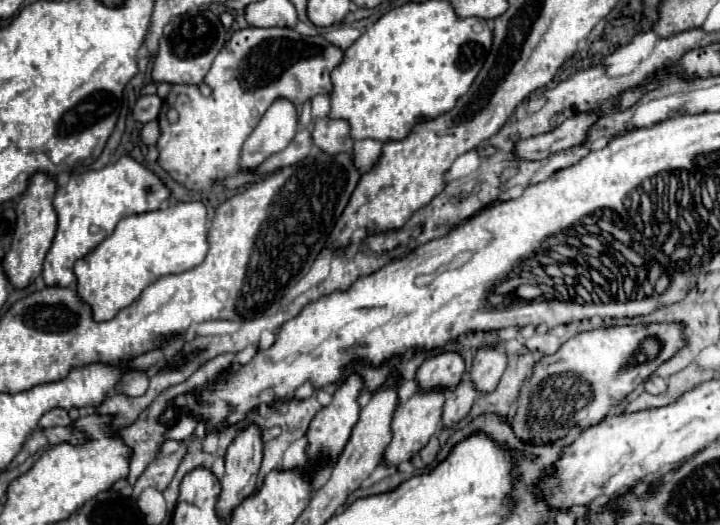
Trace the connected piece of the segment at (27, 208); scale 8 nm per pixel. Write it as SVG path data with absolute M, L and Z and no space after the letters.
M35 174L29 182L27 192L21 196L21 200L15 208L15 212L17 212L15 234L13 234L11 250L3 258L3 266L7 266L7 278L11 278L13 288L27 288L41 274L45 254L49 252L55 230L57 230L57 214L53 210L55 192L57 192L57 186L51 176Z

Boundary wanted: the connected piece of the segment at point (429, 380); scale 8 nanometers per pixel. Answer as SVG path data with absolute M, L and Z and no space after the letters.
M443 352L433 358L427 358L417 370L415 378L419 390L453 390L465 372L465 362L457 352Z

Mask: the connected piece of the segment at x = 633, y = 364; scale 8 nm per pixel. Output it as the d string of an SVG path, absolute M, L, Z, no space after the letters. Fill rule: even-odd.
M639 324L639 326L613 326L581 332L567 340L555 354L543 356L535 366L529 380L525 378L519 390L517 412L509 420L515 436L525 444L549 444L563 440L569 428L587 428L599 424L613 406L621 404L627 394L631 394L639 384L643 384L665 360L677 354L685 346L683 328L679 324Z

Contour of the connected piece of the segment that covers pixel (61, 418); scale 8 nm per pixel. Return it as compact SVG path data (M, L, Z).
M63 408L49 410L49 412L45 412L45 414L41 416L41 420L39 420L39 426L41 426L41 428L51 428L51 426L67 426L67 424L71 424L71 418L69 418L67 410L63 410Z

